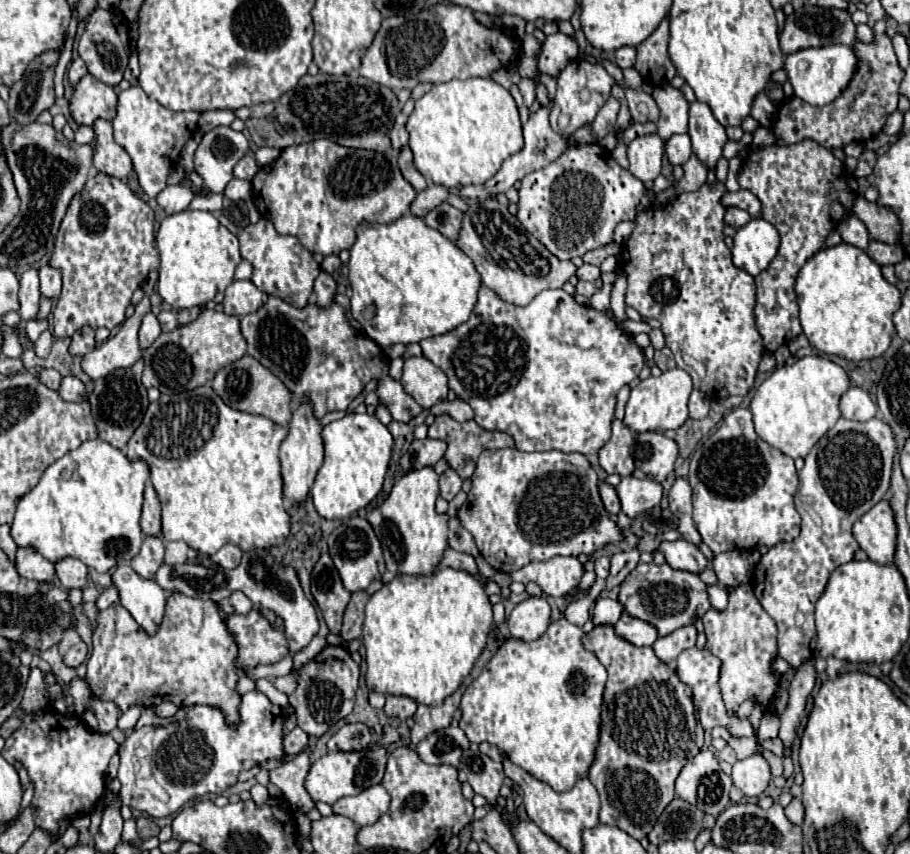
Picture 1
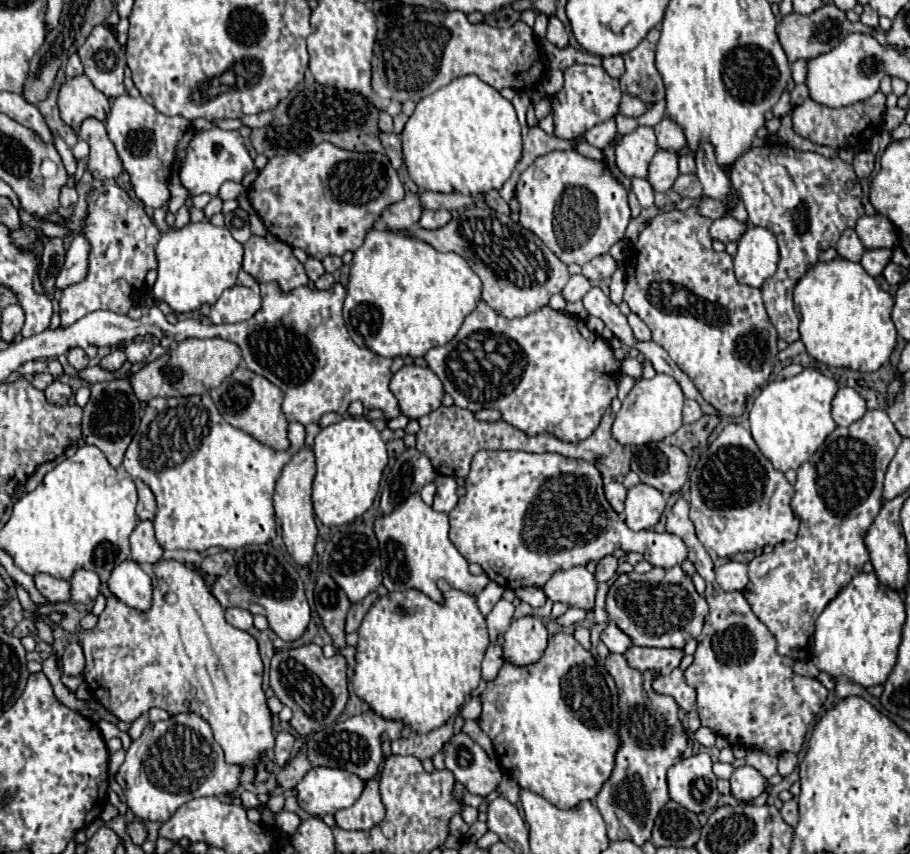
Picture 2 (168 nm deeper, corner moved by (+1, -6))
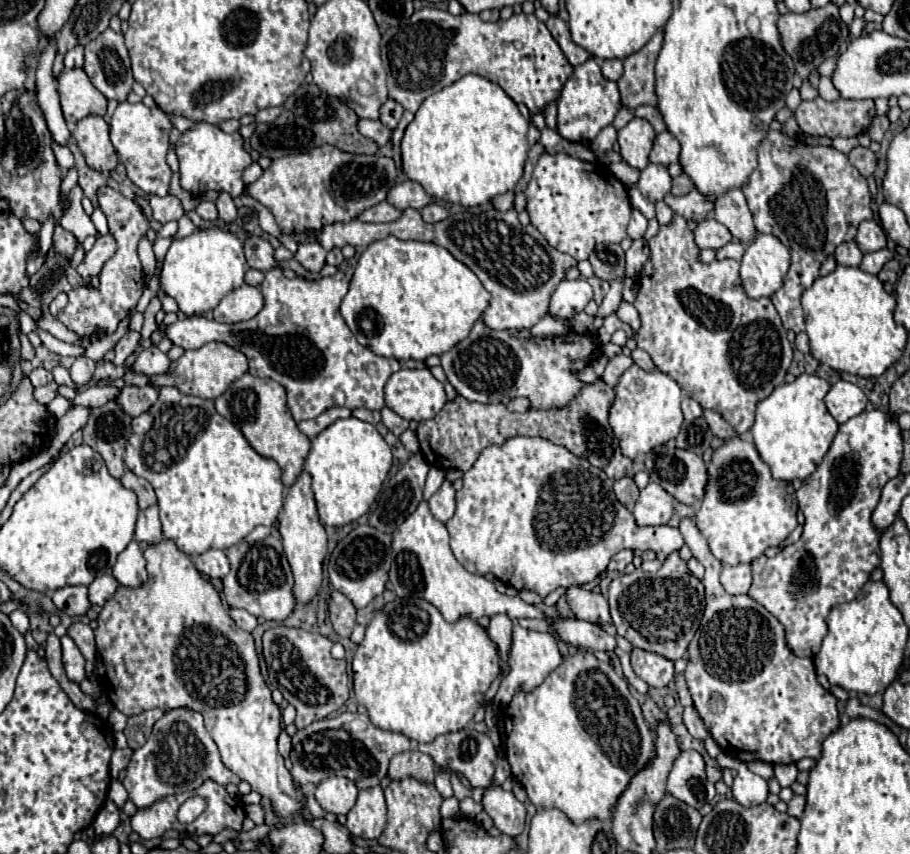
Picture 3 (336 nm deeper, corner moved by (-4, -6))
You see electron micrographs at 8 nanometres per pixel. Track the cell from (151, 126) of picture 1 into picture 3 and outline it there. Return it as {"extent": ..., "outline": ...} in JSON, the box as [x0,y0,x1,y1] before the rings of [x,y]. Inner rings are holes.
{"extent":[109,100,173,196],"outline":[[[125,100],[119,102],[109,126],[111,126],[111,142],[117,150],[119,160],[125,164],[131,182],[149,196],[151,194],[167,196],[171,182],[171,168],[165,162],[165,156],[169,150],[169,132],[173,130],[171,118],[159,108],[149,108],[143,102],[131,104]]]}

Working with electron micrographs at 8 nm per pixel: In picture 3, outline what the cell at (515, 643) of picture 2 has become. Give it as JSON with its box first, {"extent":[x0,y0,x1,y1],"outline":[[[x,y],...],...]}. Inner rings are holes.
{"extent":[495,624,561,708],"outline":[[[517,624],[517,626],[513,626],[513,648],[511,648],[509,662],[511,662],[511,672],[505,676],[505,680],[501,682],[501,686],[495,694],[495,706],[499,706],[499,708],[503,708],[511,702],[517,688],[531,690],[531,688],[539,686],[545,680],[545,676],[561,664],[561,652],[557,648],[555,636],[551,632],[535,632],[535,630],[521,628]]]}

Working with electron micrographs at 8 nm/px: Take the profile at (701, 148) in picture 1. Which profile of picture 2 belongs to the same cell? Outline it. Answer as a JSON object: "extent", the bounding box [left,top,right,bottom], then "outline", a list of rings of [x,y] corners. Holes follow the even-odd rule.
{"extent":[694,144,730,200],"outline":[[[700,144],[698,152],[694,154],[696,160],[696,174],[704,186],[704,196],[716,198],[716,200],[726,200],[730,196],[730,180],[724,174],[724,170],[716,164],[714,158],[714,148],[710,144]]]}

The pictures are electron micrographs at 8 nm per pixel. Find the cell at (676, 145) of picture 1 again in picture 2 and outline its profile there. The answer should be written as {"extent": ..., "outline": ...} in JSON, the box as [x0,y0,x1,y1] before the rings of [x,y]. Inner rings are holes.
{"extent":[646,150,678,192],"outline":[[[658,150],[650,162],[650,172],[646,180],[656,192],[666,192],[672,188],[674,180],[678,178],[678,154]]]}

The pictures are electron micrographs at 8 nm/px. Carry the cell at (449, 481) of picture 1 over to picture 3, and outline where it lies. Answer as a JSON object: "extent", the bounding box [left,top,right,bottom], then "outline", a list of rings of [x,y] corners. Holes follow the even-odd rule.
{"extent":[429,480,457,522],"outline":[[[445,480],[443,486],[431,496],[429,508],[431,508],[431,514],[441,522],[447,522],[455,514],[457,502],[455,502],[455,488],[451,482]]]}

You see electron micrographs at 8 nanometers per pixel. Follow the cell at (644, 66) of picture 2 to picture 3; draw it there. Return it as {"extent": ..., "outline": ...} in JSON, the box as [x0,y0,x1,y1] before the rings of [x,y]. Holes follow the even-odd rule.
{"extent":[617,30,663,108],"outline":[[[659,30],[639,52],[623,60],[625,72],[617,80],[623,106],[629,106],[629,108],[637,108],[643,104],[657,106],[653,68],[655,68],[655,60],[659,56],[661,44],[663,44],[663,32]]]}

